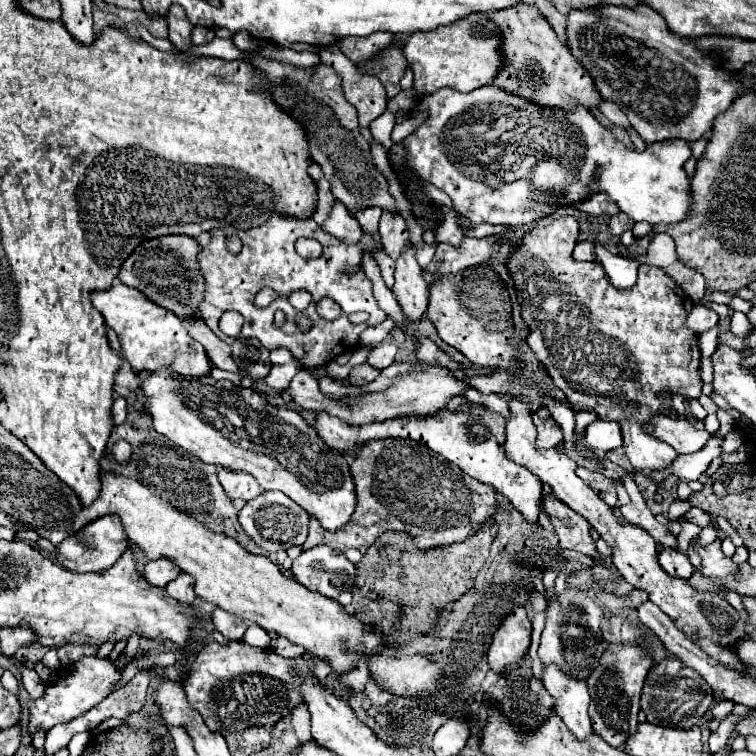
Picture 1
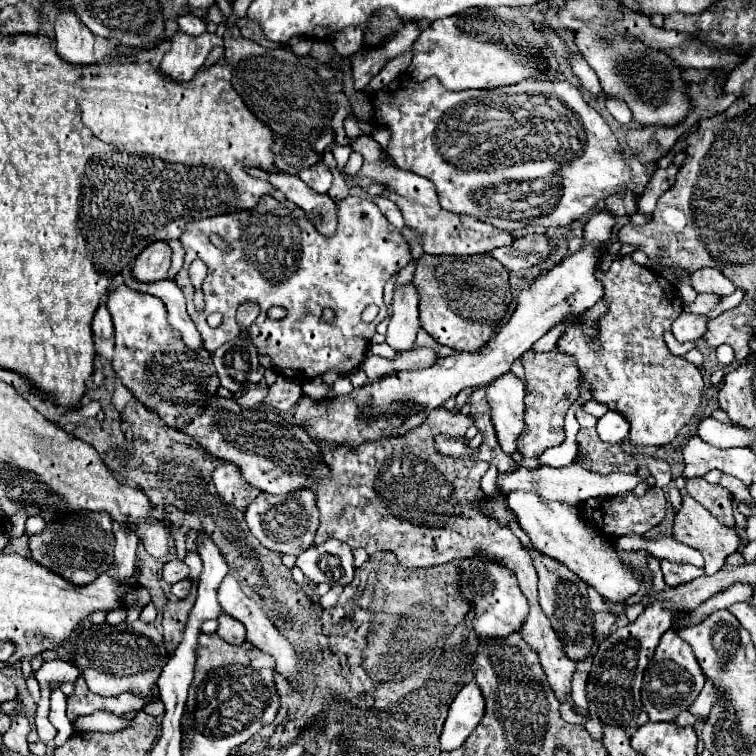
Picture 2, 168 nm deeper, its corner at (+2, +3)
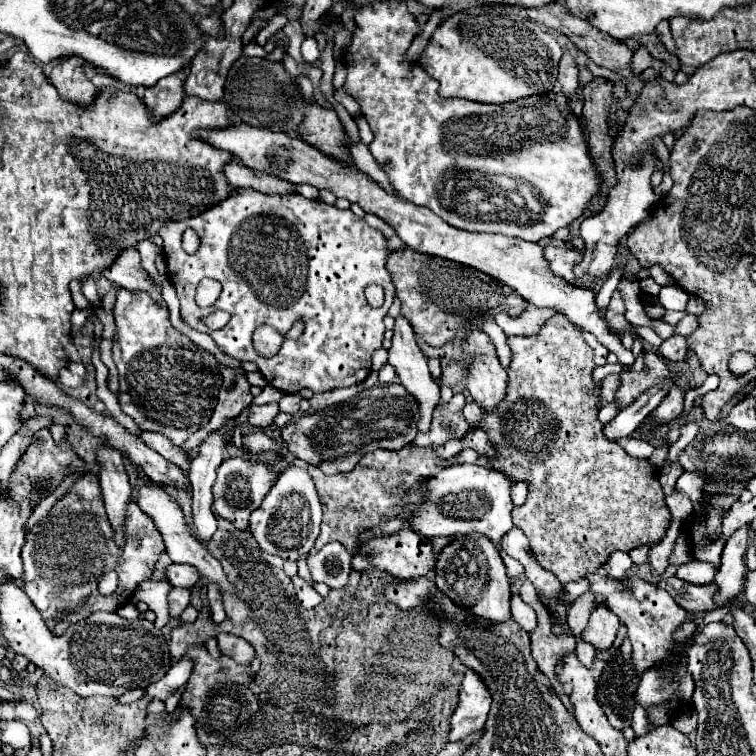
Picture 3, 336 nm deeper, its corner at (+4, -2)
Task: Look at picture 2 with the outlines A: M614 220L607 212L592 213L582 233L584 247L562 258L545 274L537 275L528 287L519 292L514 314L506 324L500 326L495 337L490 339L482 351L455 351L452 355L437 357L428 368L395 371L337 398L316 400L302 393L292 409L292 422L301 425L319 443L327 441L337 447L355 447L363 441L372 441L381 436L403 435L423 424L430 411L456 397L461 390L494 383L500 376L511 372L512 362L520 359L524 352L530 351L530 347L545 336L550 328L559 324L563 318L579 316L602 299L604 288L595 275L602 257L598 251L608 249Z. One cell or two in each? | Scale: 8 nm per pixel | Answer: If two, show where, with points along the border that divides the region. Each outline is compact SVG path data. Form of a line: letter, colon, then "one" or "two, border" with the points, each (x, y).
A: one

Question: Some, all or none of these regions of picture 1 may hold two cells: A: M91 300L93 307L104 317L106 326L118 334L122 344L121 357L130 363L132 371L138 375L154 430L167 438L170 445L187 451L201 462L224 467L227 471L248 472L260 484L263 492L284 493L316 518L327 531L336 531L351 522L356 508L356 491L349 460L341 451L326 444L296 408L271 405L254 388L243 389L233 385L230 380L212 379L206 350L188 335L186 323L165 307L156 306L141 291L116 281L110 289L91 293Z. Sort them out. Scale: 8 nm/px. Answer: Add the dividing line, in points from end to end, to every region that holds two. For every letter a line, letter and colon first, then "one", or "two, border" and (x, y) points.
A: two, border (137, 374), (144, 370), (152, 371), (164, 366), (174, 376), (186, 378), (209, 376)

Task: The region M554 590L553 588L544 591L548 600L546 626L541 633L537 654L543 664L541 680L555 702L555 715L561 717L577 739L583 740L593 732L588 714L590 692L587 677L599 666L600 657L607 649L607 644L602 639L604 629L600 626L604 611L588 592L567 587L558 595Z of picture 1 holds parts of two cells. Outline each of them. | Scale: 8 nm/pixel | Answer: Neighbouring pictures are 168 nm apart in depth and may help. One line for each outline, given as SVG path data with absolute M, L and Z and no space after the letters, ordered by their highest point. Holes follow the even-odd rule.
M567 587L563 593L556 593L555 589L545 589L544 596L548 600L546 606L546 626L541 633L541 640L538 649L538 656L543 666L555 664L565 674L570 675L573 679L587 680L592 671L599 666L600 657L607 649L602 633L603 627L600 626L604 611L602 607L588 595L588 592L579 591L572 587Z
M555 664L543 666L541 678L555 702L555 715L561 717L577 739L587 739L593 732L588 714L590 692L587 680L573 679Z

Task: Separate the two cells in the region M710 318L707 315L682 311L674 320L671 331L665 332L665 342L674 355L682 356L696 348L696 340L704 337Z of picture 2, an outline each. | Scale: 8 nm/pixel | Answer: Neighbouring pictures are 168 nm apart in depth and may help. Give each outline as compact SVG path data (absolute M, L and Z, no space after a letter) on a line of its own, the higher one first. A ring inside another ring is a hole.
M682 311L682 314L674 320L671 332L678 342L696 341L704 337L708 322L710 318L707 318L707 315Z
M671 331L665 332L665 342L668 349L677 356L682 356L692 350L692 348L696 348L696 341L678 342Z

